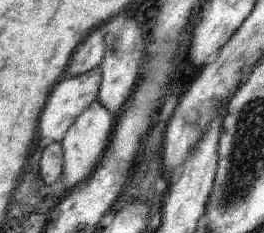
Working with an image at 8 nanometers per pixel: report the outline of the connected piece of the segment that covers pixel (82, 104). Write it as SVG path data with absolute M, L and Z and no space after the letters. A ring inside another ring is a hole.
M99 67L54 84L38 118L38 136L45 142L60 142L70 124L96 101L100 84Z

